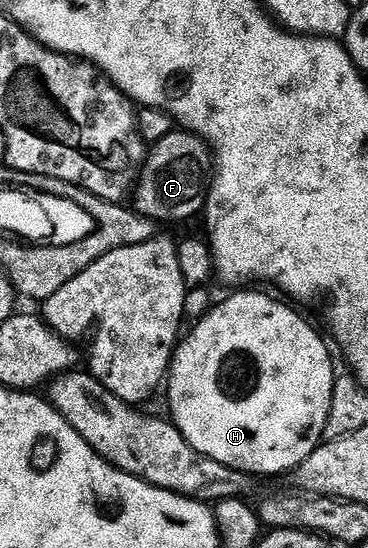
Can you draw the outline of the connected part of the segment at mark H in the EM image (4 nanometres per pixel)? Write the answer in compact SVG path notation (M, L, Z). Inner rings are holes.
M237 290L234 296L226 298L222 304L217 304L187 335L178 343L177 350L173 354L173 363L169 365L169 375L167 377L167 389L169 388L169 412L171 423L187 438L187 442L199 454L211 458L228 468L249 476L281 476L284 472L292 473L301 465L304 460L314 450L318 444L322 443L325 435L325 423L327 414L331 410L331 394L333 393L333 360L329 357L330 345L326 337L316 332L303 317L296 307L288 303L280 304L277 300L272 300L269 296L264 296L261 290Z

